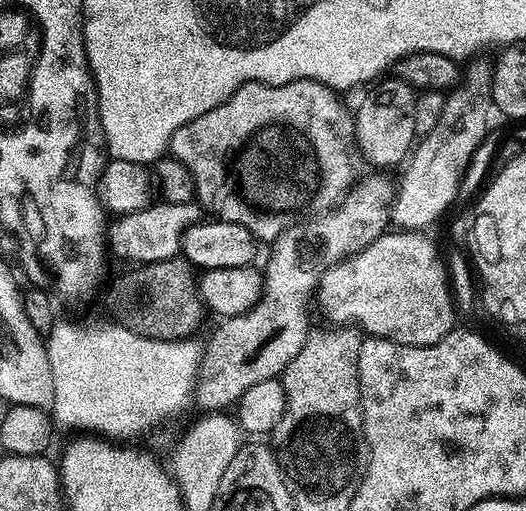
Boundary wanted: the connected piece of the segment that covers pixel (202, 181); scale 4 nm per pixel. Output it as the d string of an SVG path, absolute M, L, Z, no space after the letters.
M293 80L287 84L245 84L236 89L227 100L220 102L220 106L200 114L200 118L192 118L192 122L180 126L180 130L171 134L169 155L186 167L194 182L194 195L197 203L211 217L242 226L254 236L255 241L273 242L283 234L289 233L293 224L298 224L301 220L313 221L338 208L350 189L363 179L364 157L361 148L358 147L358 135L354 130L355 113L351 109L349 112L345 102L338 96L341 95L335 89L330 88L327 84L321 84L319 80Z

